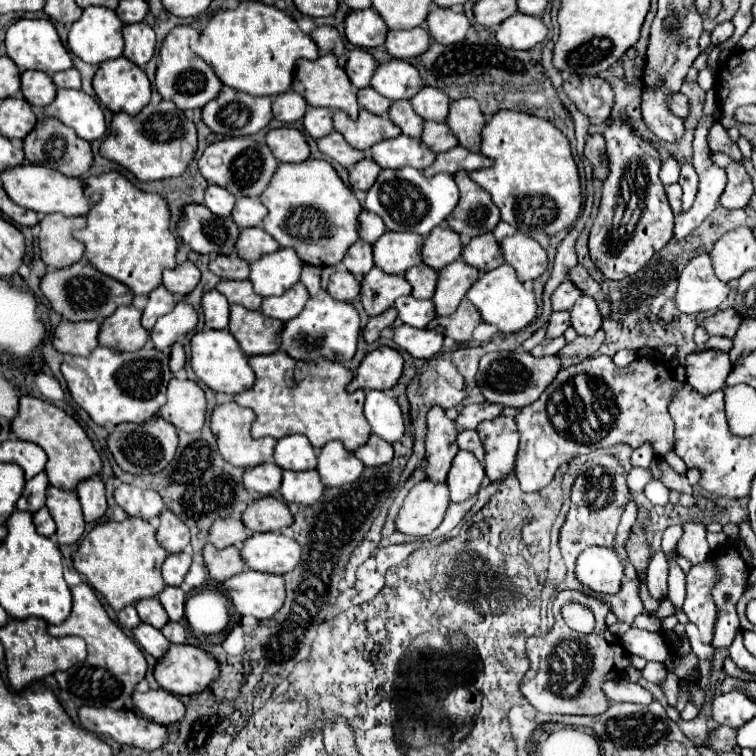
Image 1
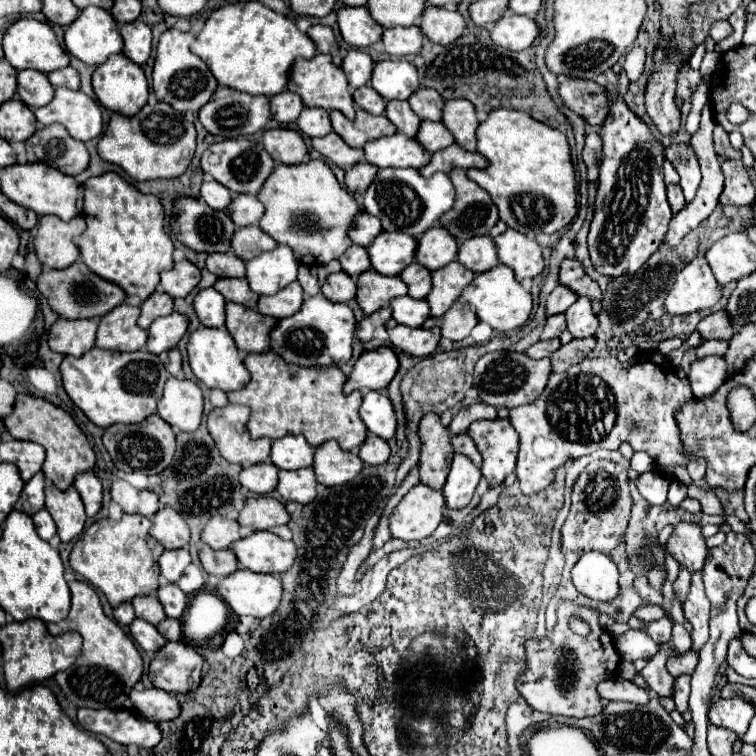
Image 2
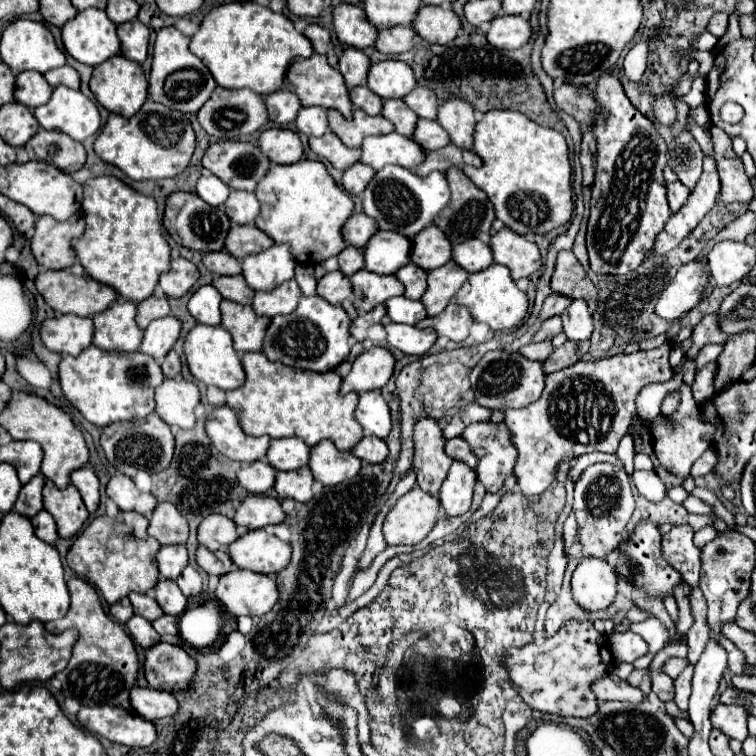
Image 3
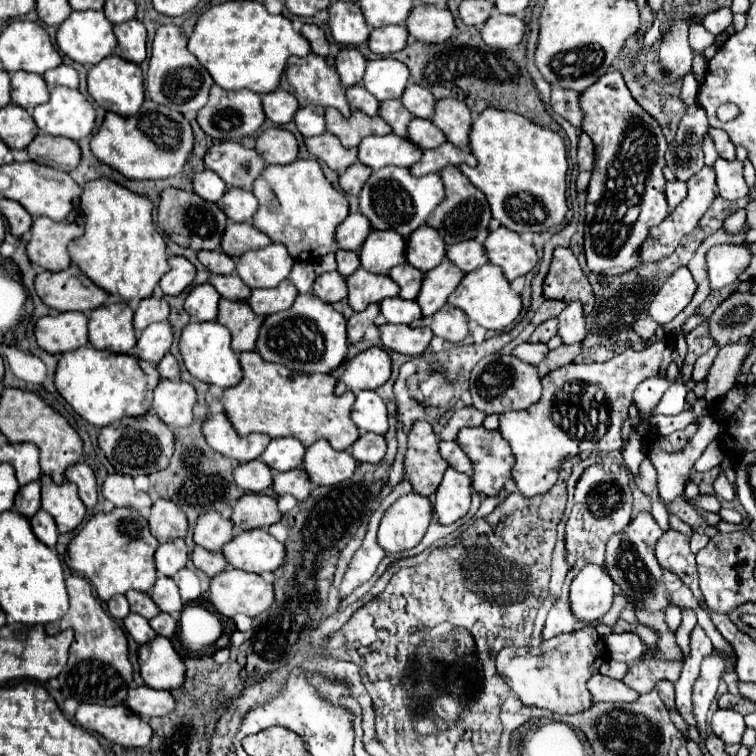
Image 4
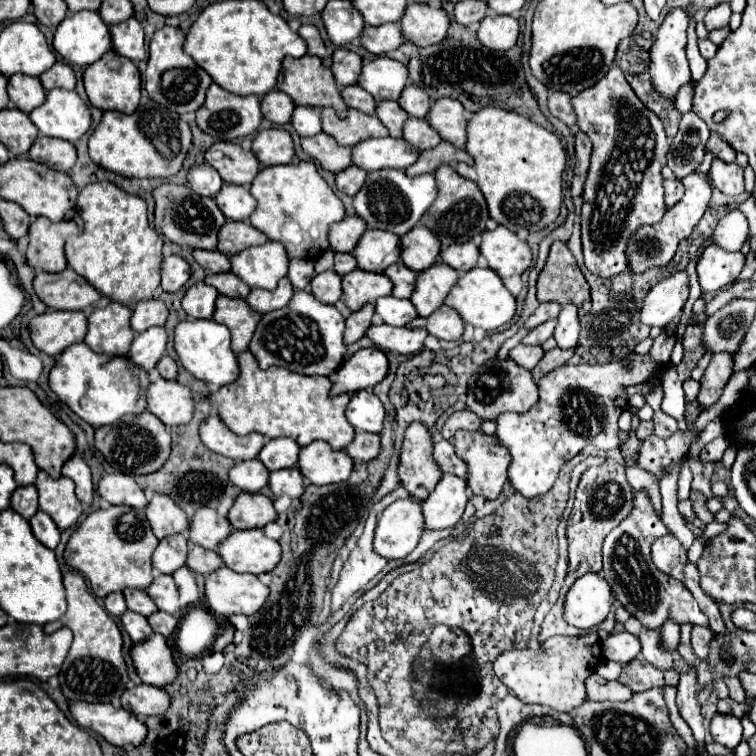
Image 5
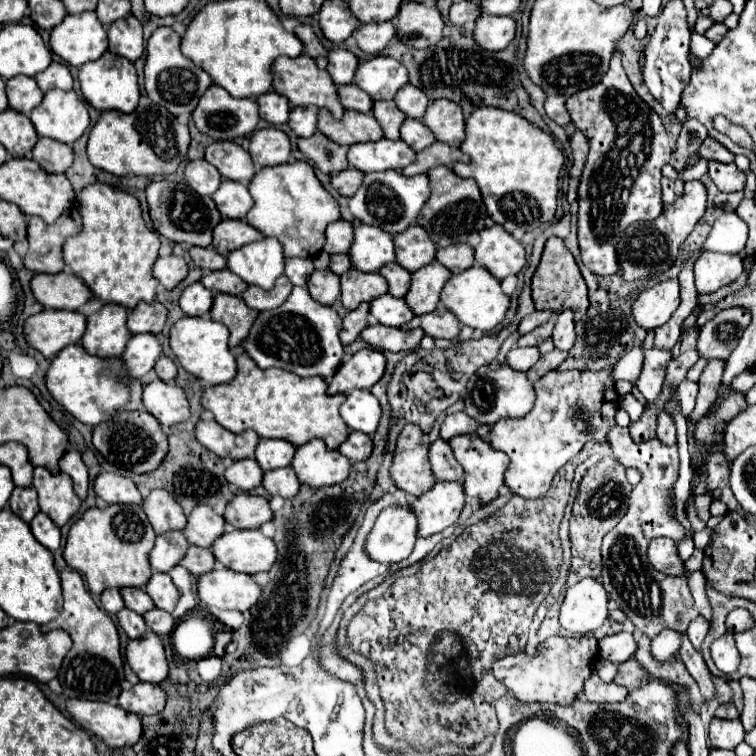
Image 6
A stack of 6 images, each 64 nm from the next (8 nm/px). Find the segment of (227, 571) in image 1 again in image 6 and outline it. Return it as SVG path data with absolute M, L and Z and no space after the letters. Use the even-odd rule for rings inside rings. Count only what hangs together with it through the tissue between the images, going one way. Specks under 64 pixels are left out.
M190 546L184 560L180 562L184 568L188 568L194 576L202 576L204 572L210 572L214 570L214 564L216 564L216 558L212 556L210 550L206 548L200 548L200 546Z

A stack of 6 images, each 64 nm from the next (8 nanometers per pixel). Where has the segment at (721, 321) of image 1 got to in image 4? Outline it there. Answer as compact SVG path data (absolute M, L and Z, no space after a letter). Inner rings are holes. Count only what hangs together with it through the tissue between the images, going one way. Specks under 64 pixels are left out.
M704 320L696 330L686 334L686 342L688 342L688 354L686 354L686 360L684 360L684 366L682 366L684 380L690 378L696 358L702 356L710 346L714 346L710 336L708 336L708 320Z

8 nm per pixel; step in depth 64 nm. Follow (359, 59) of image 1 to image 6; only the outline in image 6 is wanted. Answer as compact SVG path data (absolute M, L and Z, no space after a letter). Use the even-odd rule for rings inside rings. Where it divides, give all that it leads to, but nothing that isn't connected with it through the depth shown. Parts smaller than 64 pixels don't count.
M336 48L328 54L328 72L334 80L334 84L344 86L348 82L352 82L352 76L356 74L356 66L358 66L358 58L344 48Z

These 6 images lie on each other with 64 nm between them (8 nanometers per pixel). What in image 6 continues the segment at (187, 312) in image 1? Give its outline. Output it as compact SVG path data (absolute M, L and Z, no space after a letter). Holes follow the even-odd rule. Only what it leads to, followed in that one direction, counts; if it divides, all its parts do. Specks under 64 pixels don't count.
M136 334L130 338L124 354L122 368L128 372L128 378L142 378L150 372L156 360L162 356L162 340L160 334Z

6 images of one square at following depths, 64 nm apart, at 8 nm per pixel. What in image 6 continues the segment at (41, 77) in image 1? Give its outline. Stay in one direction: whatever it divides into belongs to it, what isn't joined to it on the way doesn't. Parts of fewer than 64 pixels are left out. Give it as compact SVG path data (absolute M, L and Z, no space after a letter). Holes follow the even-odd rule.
M14 76L14 78L6 80L6 92L8 92L10 106L26 116L44 98L44 92L38 88L36 80L30 76Z

